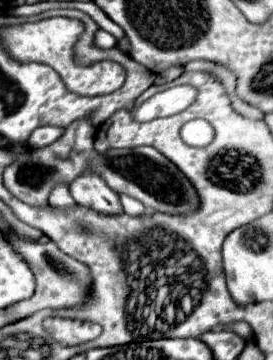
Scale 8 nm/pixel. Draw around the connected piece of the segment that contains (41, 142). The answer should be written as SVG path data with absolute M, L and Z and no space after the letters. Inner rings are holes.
M44 126L44 128L36 128L28 142L32 144L32 148L40 148L40 146L48 146L54 140L58 140L64 134L64 128L56 128L56 126Z

